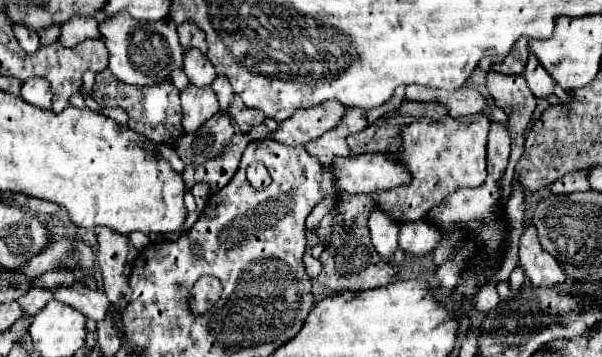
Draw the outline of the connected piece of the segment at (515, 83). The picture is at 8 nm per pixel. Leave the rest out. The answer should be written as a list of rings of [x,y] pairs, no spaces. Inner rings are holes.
[[[490,71],[486,81],[494,103],[502,107],[510,117],[508,133],[512,139],[512,153],[510,153],[510,163],[500,179],[500,195],[506,201],[510,193],[510,183],[514,179],[514,167],[524,151],[524,131],[536,107],[536,97],[528,89],[522,75],[502,75],[502,73]]]

